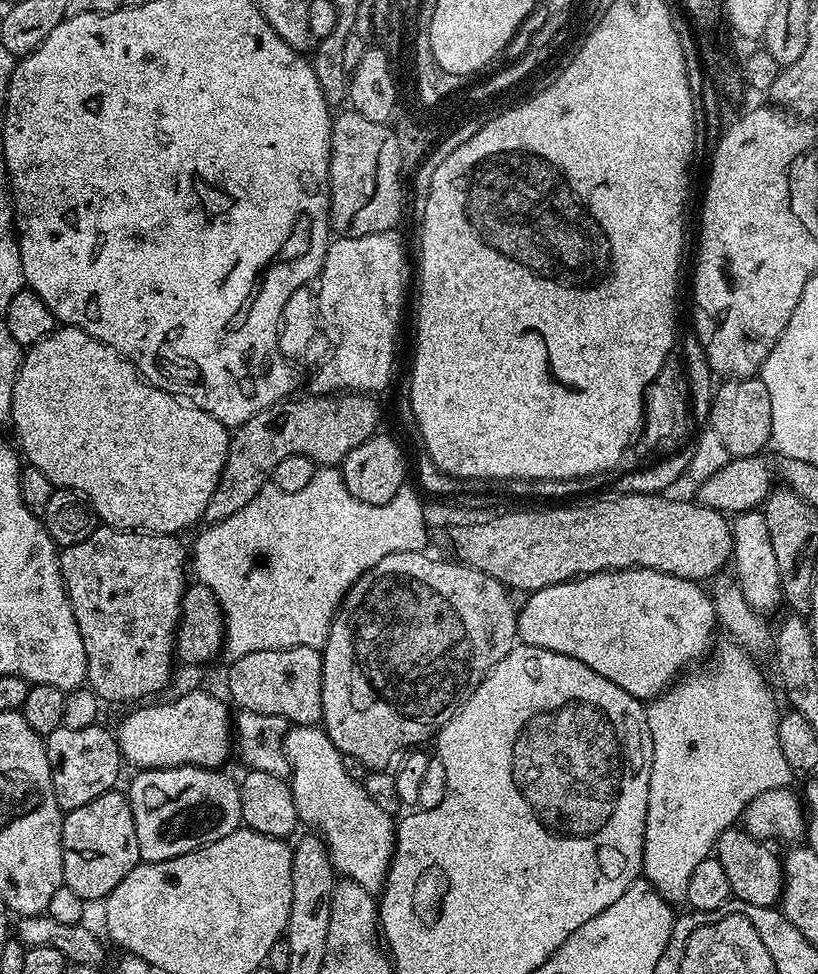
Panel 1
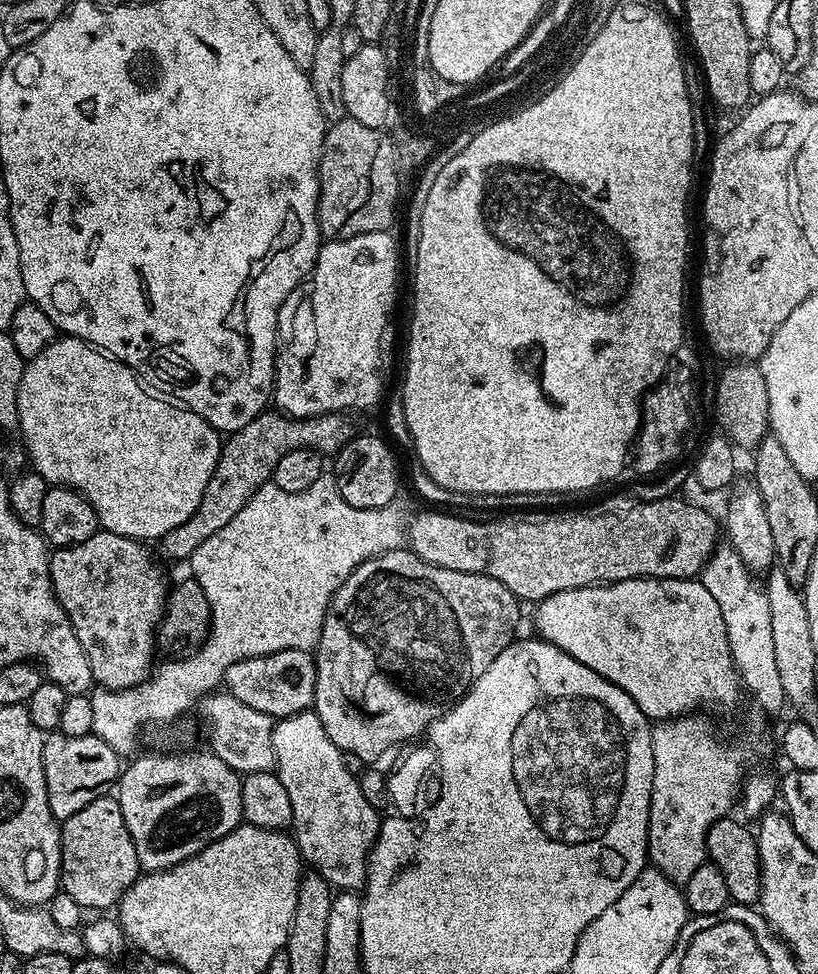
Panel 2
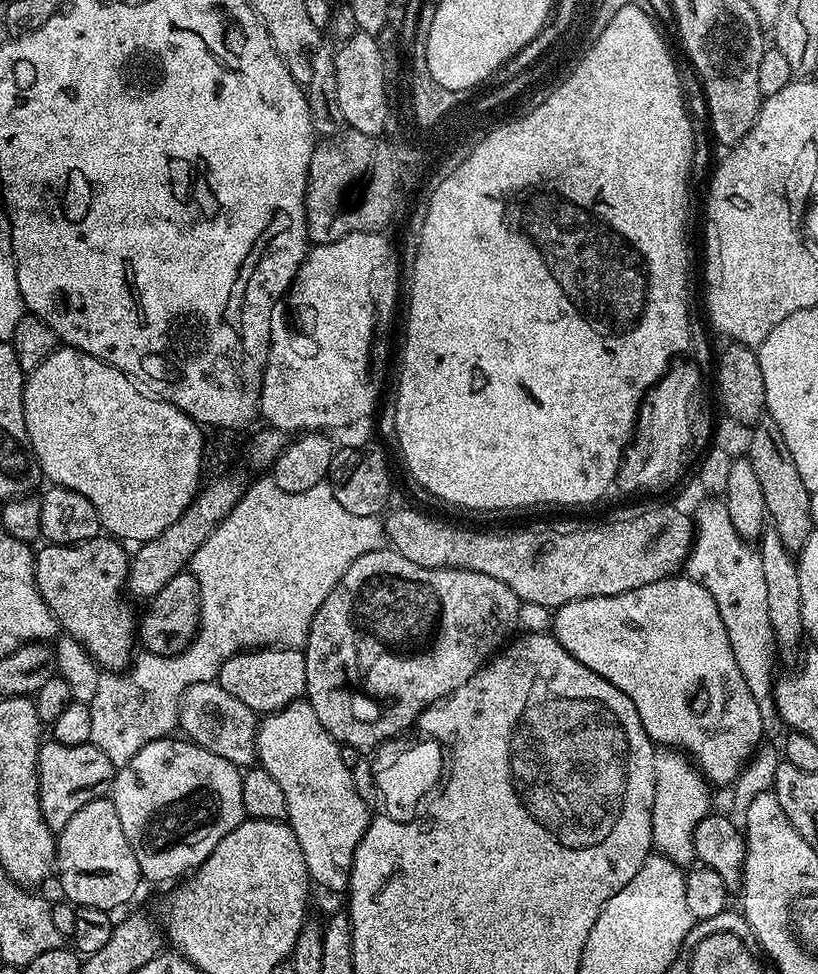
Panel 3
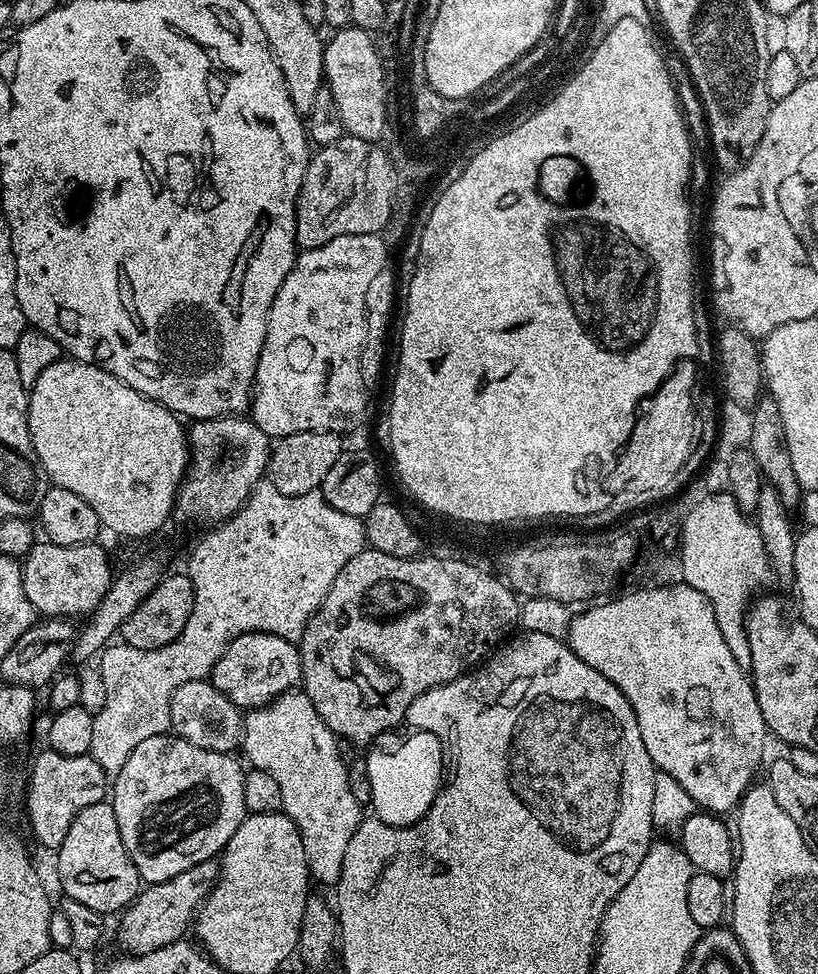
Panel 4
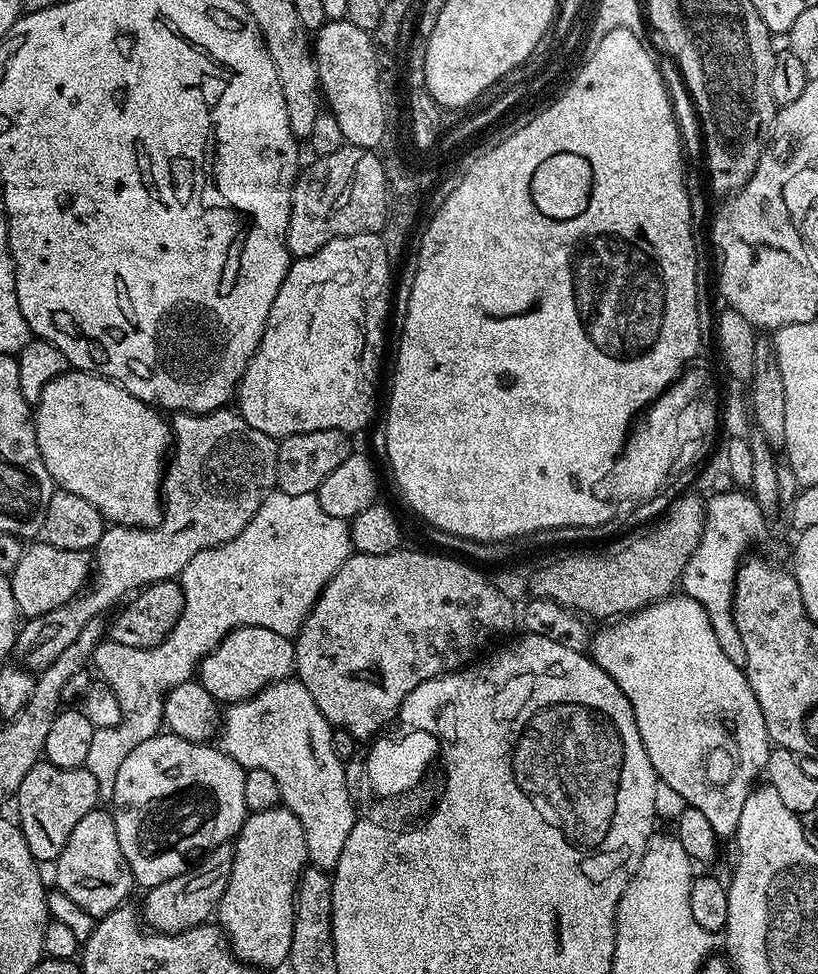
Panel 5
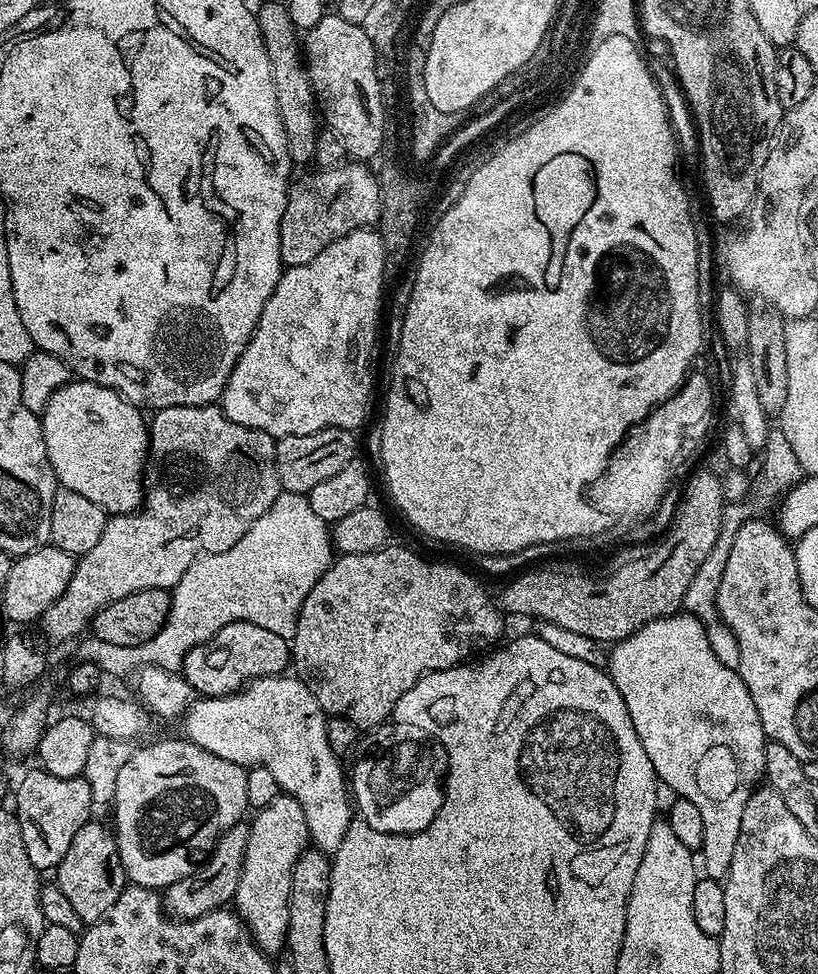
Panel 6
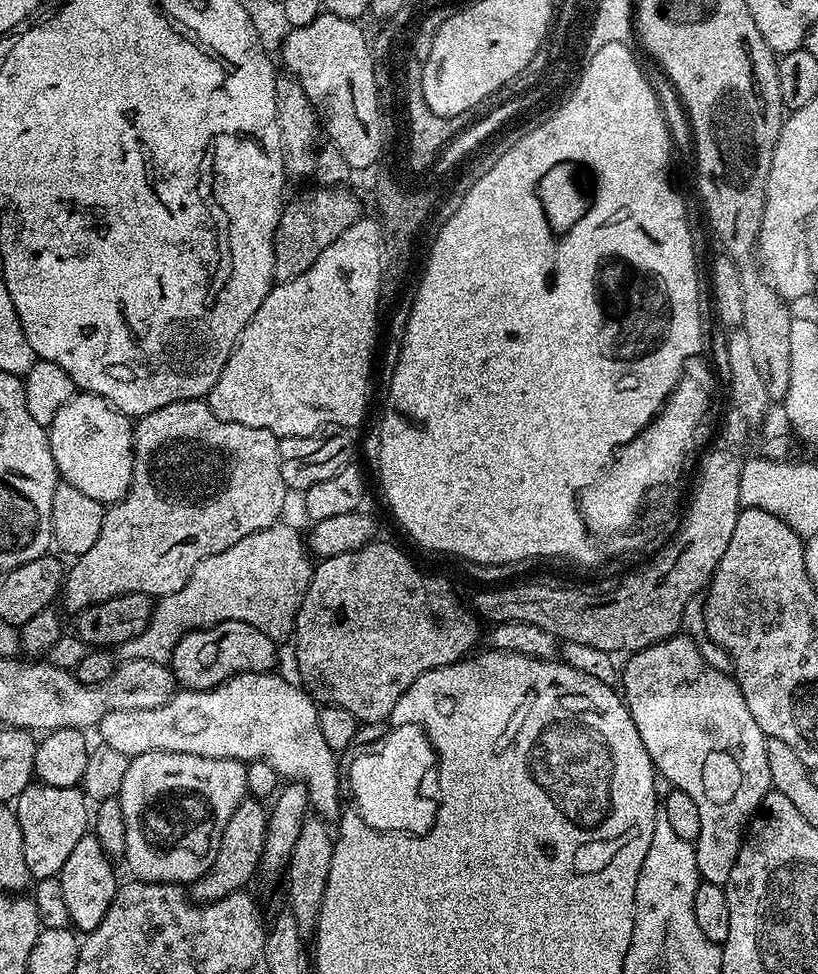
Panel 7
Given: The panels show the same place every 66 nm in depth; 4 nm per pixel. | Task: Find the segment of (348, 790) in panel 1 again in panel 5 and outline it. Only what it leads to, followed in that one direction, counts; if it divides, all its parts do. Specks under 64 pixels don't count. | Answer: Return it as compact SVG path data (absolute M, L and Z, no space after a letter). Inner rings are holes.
M289 678L266 686L257 696L241 704L227 705L223 709L222 727L218 732L219 747L227 756L234 758L234 762L244 765L245 769L266 770L276 779L283 807L290 809L298 822L302 822L311 867L325 870L335 869L338 858L342 858L342 846L346 846L346 838L350 838L350 830L358 819L357 805L347 793L345 761L334 754L332 730L332 725L320 713L314 698L310 698L310 690L306 690L299 679Z

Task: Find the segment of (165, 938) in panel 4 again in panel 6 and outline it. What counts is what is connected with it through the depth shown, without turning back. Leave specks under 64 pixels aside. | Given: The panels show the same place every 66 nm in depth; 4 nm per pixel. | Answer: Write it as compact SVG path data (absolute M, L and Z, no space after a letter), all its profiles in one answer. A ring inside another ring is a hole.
M244 822L230 826L230 830L216 843L215 848L194 874L174 882L166 889L162 896L162 903L169 916L178 920L202 918L235 901L238 878L242 878L248 827L249 825Z

